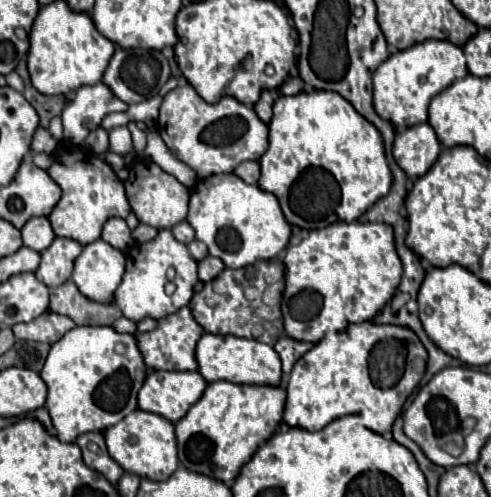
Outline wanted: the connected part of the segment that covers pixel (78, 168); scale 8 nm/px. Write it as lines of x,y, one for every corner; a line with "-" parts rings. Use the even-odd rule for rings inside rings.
64,145
54,153
54,163
48,169
48,175
60,185
62,199
50,213
52,229
58,237
74,239
80,245
88,245
96,239
100,239
102,225
112,219
120,217
126,219
132,211
126,199
124,183
116,181
116,173
110,169
106,161
102,161
98,155
88,151
86,147
68,147

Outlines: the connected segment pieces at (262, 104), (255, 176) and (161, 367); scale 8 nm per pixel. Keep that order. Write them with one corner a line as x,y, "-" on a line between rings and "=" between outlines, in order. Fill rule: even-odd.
264,91
262,97
258,99
258,103
254,105
254,111
258,113
258,117
260,117
264,123
268,123
270,117
272,117
272,105
274,105
274,99
272,99
270,91
=
244,161
234,169
234,175
238,175
248,185
256,185
260,179
260,165
256,161
=
182,307
178,313
172,313
170,317
162,317
158,321
158,327
148,333
138,333
138,349
146,361
146,367
158,369
158,371
198,371
196,363
196,343
204,335
204,329
194,321
190,307

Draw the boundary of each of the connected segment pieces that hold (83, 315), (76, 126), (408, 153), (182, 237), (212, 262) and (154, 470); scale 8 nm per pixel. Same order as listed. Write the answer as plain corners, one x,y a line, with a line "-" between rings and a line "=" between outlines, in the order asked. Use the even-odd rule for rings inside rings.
74,281
50,289
50,311
70,317
76,325
112,325
122,317
116,305
100,305
86,299
=
104,83
80,87
62,113
64,139
82,145
86,135
94,131
108,113
126,111
126,107
128,105
118,101
=
418,123
396,135
394,159
410,179
418,179
438,159
440,149
434,129
428,123
=
182,221
182,223
174,225
174,227
172,227
172,233
174,233
174,237
176,237
180,243
186,243
186,245
194,239
194,229
190,227
188,221
=
208,255
208,257
204,257
204,259
198,263
198,279
200,279
202,283
212,281
214,277
218,277
218,273
220,273
222,269
224,269
224,263
222,263
218,257
=
136,409
128,417
124,417
120,423
106,429
104,437
106,437
106,447
108,447
110,457
126,473
134,473
138,477
148,477
152,481
166,481
178,467
174,425
156,413

